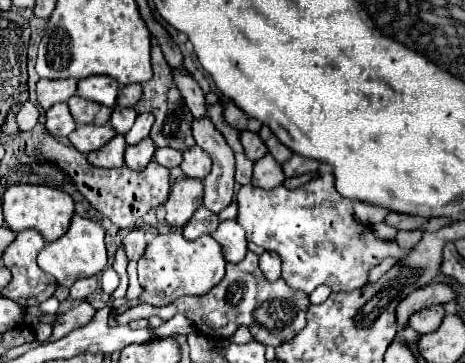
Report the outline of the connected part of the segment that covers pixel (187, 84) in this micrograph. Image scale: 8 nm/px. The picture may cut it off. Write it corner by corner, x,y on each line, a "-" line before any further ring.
176,67
172,69
172,79
184,99
184,103
188,105
188,109
192,111
194,117
202,117
206,115
206,99
204,99
204,93
200,89
200,85
190,77
188,71
184,71
182,67

